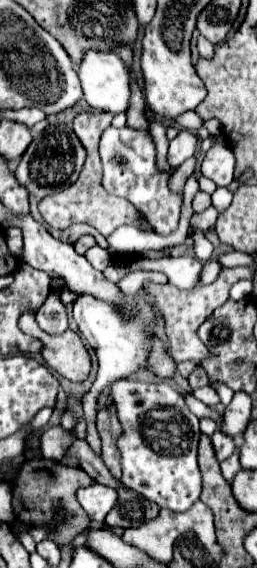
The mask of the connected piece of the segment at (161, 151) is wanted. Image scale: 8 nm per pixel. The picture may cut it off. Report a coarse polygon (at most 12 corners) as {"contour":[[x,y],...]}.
{"contour":[[150,121],[158,169],[172,175],[166,158],[169,141],[160,121]]}

